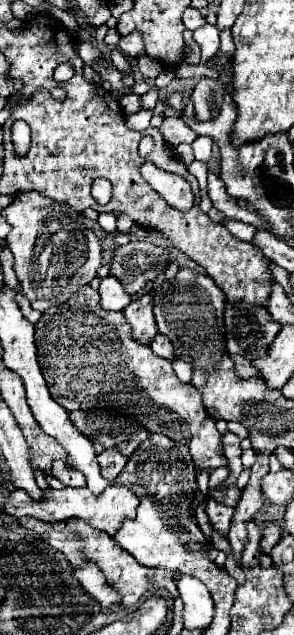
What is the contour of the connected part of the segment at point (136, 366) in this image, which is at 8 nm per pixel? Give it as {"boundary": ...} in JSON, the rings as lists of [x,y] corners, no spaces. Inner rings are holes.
{"boundary":[[[89,284],[75,292],[75,296],[67,300],[67,304],[61,304],[59,308],[49,308],[41,314],[39,322],[35,324],[35,344],[39,366],[47,380],[49,392],[67,412],[93,410],[101,406],[111,408],[113,404],[113,410],[135,418],[143,428],[147,428],[147,432],[159,432],[169,436],[171,440],[187,444],[197,468],[203,466],[213,470],[227,462],[223,456],[221,434],[215,428],[215,420],[207,416],[203,408],[201,392],[191,384],[179,382],[179,378],[171,370],[169,360],[155,356],[147,344],[139,344],[131,336],[131,326],[127,324],[123,312],[107,312],[105,308],[101,308],[99,292]]]}

